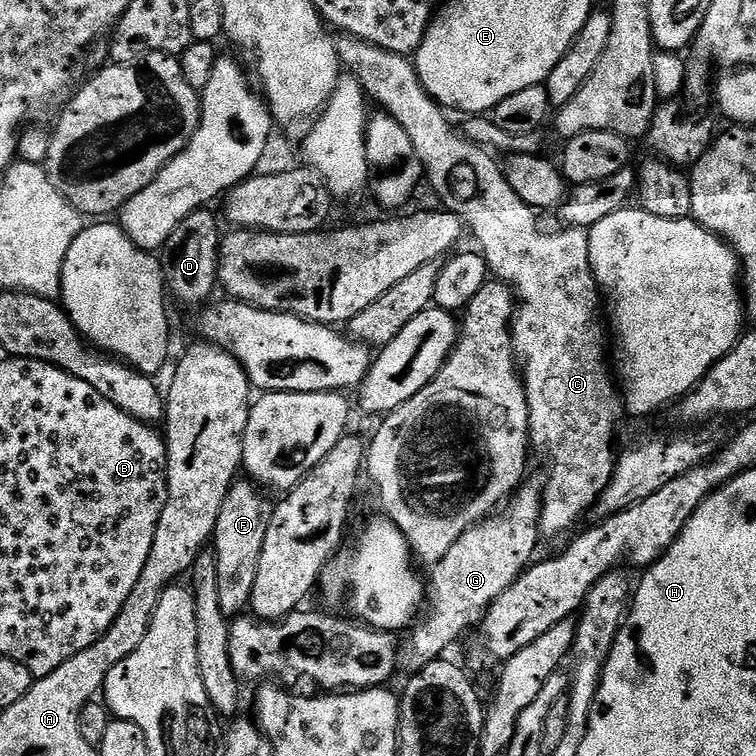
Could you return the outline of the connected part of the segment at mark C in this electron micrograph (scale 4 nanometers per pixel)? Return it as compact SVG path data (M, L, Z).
M343 34L335 37L336 53L340 56L341 65L345 69L348 68L351 75L360 83L360 87L364 89L369 101L377 100L379 107L388 115L393 116L402 130L406 130L406 134L410 137L410 143L414 146L414 154L418 154L418 158L424 167L424 175L427 183L432 183L434 191L440 195L440 200L445 209L454 214L458 214L465 225L476 235L479 251L484 257L484 261L488 264L488 271L497 280L503 280L509 288L512 289L517 301L518 307L515 316L512 318L512 349L516 352L516 359L519 367L522 369L522 379L524 381L524 389L526 390L526 398L528 399L528 439L531 447L536 448L542 455L548 459L548 480L543 481L544 485L544 501L542 502L542 510L540 511L540 530L545 537L560 536L563 532L571 533L576 523L583 518L587 512L591 513L596 507L597 500L606 490L606 486L616 473L618 461L618 451L616 452L616 423L620 419L625 419L626 409L622 399L621 389L618 387L617 377L614 375L613 369L610 367L610 344L604 341L604 324L606 328L606 320L600 317L600 304L602 305L602 293L596 284L596 275L590 266L590 242L588 241L588 233L583 228L570 228L567 226L557 227L557 232L547 232L540 225L537 209L531 208L526 202L522 202L522 198L518 198L518 194L514 194L514 190L510 190L510 182L504 176L504 169L501 161L489 149L479 148L473 140L468 139L463 131L458 130L448 121L449 113L445 111L439 102L432 99L432 95L422 86L422 82L416 73L416 65L411 59L402 54L394 54L390 50L382 50L378 46L368 44L365 40L357 40L354 36L346 36Z

